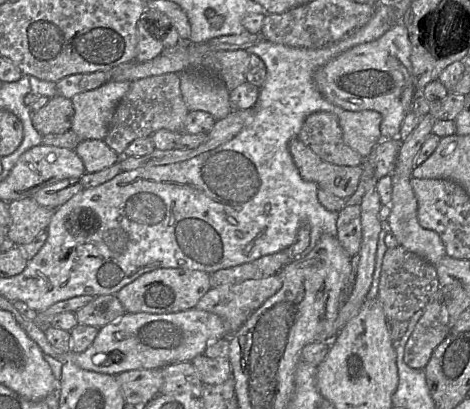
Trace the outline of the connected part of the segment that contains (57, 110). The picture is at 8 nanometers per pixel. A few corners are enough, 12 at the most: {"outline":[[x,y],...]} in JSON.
{"outline":[[55,96],[32,114],[42,136],[71,130],[71,99]]}

